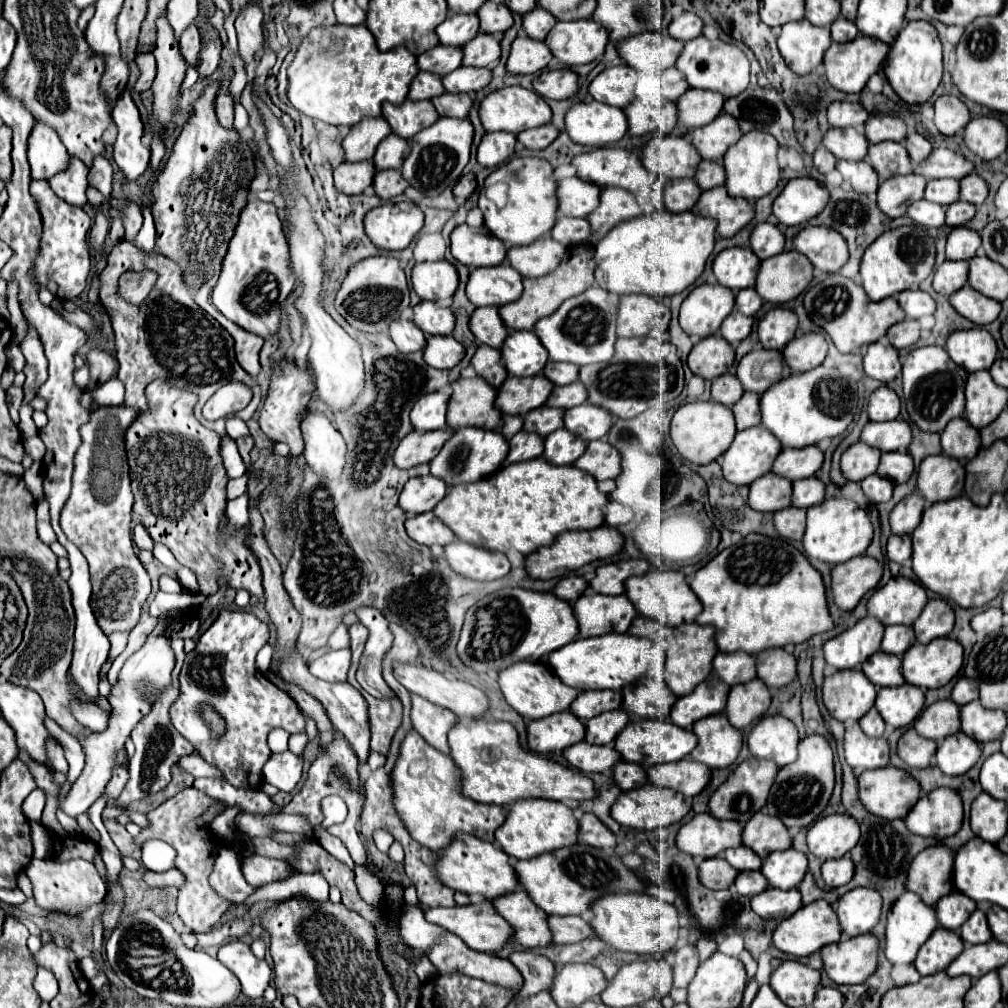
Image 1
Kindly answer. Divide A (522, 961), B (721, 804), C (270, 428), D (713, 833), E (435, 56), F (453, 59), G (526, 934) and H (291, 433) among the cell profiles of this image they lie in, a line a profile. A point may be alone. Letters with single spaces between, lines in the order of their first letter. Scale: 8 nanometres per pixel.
A
B
C H
D
E F
G

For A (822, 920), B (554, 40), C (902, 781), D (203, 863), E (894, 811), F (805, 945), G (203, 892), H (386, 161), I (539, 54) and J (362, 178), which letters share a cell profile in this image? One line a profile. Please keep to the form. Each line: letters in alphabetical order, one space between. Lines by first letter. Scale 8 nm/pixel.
A F
B
C E
D G
H
I
J

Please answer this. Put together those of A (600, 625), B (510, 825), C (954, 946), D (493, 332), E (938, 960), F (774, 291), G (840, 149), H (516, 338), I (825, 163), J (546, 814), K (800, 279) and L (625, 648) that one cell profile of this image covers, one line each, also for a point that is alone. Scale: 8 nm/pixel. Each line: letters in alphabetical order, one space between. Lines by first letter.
A
B J
C E
D
F K
G
H
I
L

